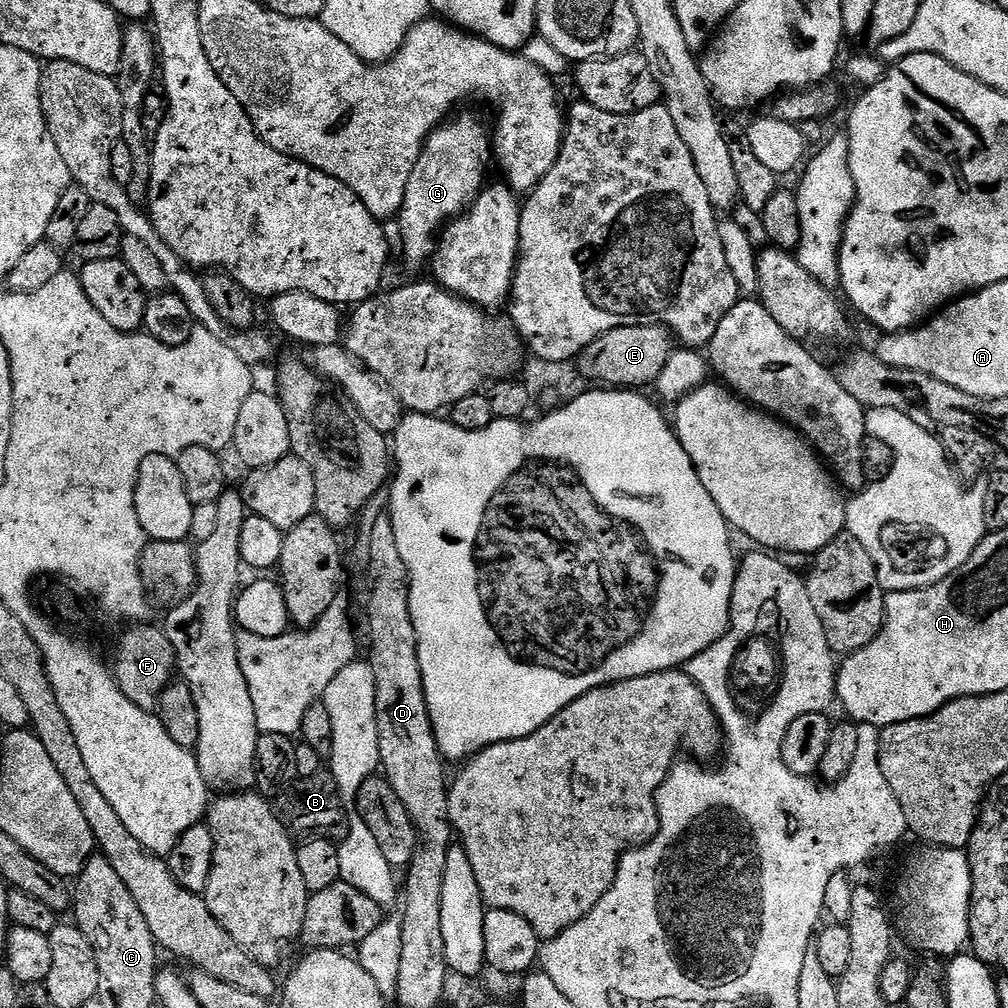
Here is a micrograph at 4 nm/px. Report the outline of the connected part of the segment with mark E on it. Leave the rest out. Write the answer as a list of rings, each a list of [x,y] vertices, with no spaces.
[[[659,324],[622,326],[594,338],[590,346],[580,351],[574,367],[580,371],[582,379],[593,380],[596,386],[604,385],[612,390],[644,390],[647,384],[648,387],[655,385],[658,374],[662,374],[666,362],[670,362],[673,351],[673,333]]]

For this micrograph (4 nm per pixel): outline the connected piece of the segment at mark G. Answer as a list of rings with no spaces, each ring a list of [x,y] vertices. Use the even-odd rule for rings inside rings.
[[[464,112],[458,116],[439,124],[425,138],[418,162],[414,162],[414,170],[410,170],[410,182],[406,182],[406,194],[402,198],[398,223],[402,234],[402,255],[412,268],[420,268],[423,264],[425,267],[431,261],[438,243],[438,233],[467,209],[486,184],[484,175],[488,172],[488,160],[490,164],[494,156],[490,149],[489,125],[487,128],[472,112]]]

